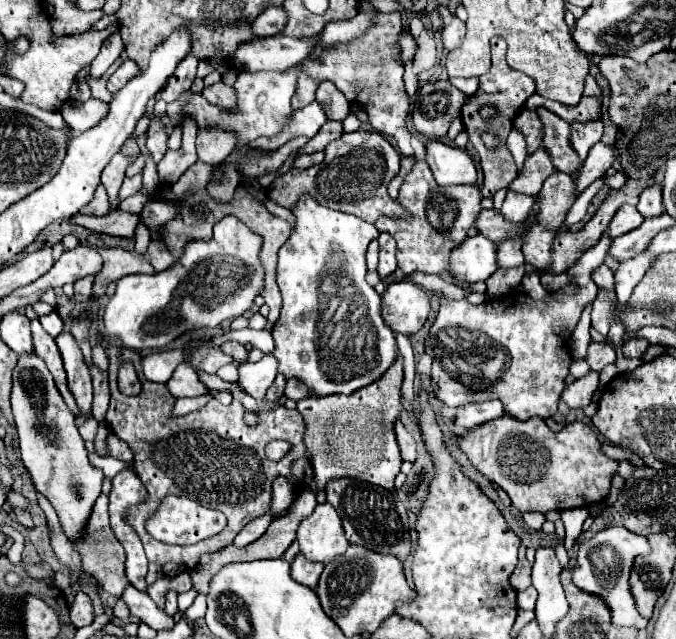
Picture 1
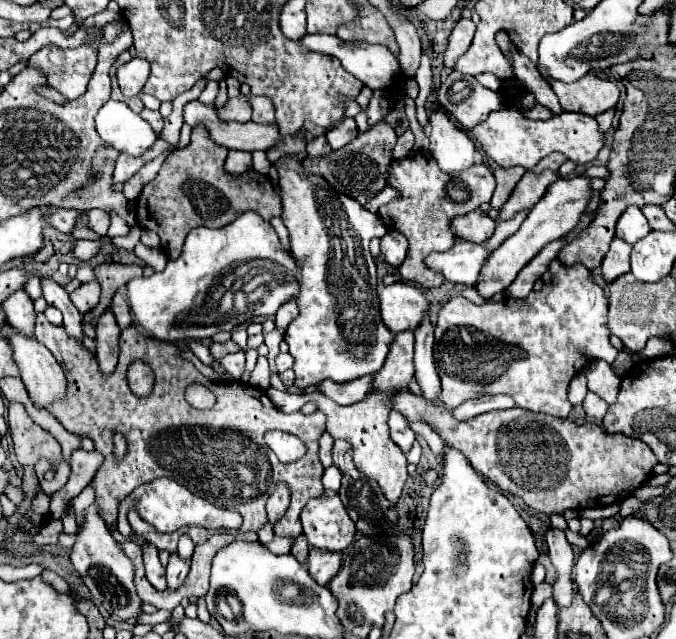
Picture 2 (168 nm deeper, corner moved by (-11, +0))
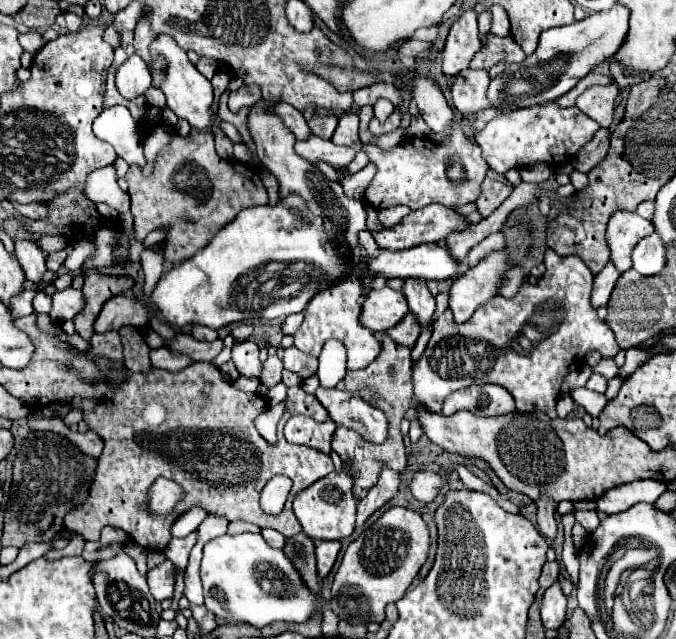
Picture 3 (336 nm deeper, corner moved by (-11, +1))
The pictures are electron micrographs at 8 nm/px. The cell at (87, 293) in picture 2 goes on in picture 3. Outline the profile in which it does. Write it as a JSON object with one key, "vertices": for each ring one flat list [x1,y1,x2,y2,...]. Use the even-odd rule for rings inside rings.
{"vertices":[[67,287,63,291,57,291,53,295,53,311,51,319,55,323,63,323,67,319,73,319,77,313,83,311,83,291]]}

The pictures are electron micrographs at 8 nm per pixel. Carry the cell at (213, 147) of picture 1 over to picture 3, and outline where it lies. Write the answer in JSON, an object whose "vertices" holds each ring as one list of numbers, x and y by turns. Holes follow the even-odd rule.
{"vertices":[[243,85,237,91,231,91,229,95,229,109,231,113,237,113,241,107,251,107,261,99,261,91,257,85]]}

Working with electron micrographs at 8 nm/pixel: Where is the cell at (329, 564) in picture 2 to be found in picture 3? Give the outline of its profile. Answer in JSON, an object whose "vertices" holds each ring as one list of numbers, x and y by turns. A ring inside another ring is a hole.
{"vertices":[[315,541,315,555,317,555,317,573,319,577,327,577,333,569,337,553,341,549,339,541]]}

